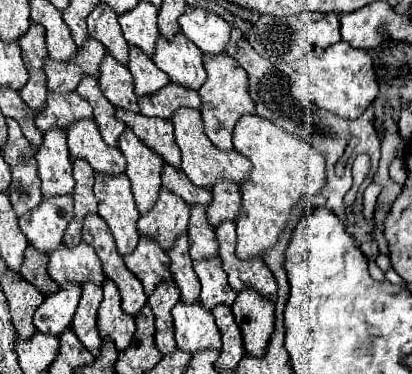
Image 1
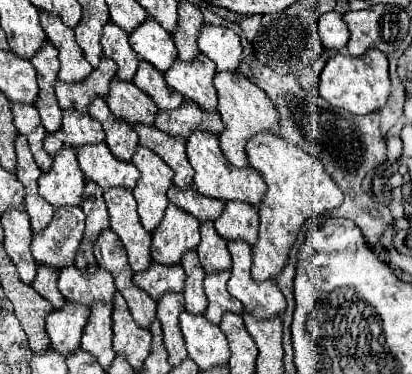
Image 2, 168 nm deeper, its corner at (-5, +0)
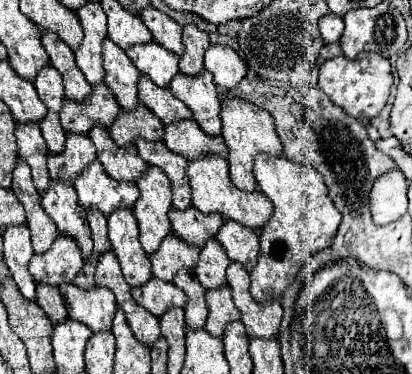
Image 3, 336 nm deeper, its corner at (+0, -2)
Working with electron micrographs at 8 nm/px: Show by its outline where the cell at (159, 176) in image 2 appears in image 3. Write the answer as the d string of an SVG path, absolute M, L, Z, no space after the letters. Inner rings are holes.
M149 166L145 176L137 180L141 198L137 200L133 214L139 224L139 242L147 256L155 254L163 238L171 232L167 212L171 208L171 182L155 166Z

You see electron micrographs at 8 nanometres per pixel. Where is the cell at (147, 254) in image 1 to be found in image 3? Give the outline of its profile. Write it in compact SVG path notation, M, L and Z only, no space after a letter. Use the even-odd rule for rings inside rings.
M151 278L151 284L143 284L141 288L133 288L131 294L139 306L147 308L157 318L163 316L169 308L183 308L187 304L187 296L181 292L181 288L159 278Z

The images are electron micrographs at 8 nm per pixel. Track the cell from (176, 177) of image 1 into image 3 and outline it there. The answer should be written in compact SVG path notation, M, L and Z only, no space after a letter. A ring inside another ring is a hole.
M193 206L187 210L171 208L169 220L173 226L173 234L177 238L199 248L203 248L209 238L215 238L225 222L225 218L221 216L203 216L201 212L195 212Z

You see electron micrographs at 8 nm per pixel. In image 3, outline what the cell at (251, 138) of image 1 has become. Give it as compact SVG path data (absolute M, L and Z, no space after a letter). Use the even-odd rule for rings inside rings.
M257 154L255 180L259 190L273 204L273 216L269 224L265 224L265 230L261 230L259 258L251 270L251 296L259 304L265 304L269 300L279 300L309 258L333 244L341 212L329 200L321 176L311 168L289 162L285 156Z

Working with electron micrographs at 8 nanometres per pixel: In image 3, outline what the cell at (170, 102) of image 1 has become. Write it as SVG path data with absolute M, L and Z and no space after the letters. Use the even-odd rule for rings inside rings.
M181 120L165 126L163 142L171 152L177 152L187 160L197 160L211 154L227 158L227 146L223 138L207 136L199 130L199 124L195 120Z

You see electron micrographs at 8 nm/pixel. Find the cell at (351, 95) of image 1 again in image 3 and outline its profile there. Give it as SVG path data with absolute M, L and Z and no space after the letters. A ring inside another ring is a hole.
M363 52L355 60L349 60L345 56L331 58L325 60L319 70L319 88L329 96L333 104L341 106L353 118L377 116L387 104L391 86L393 86L393 74L389 60L373 52Z

